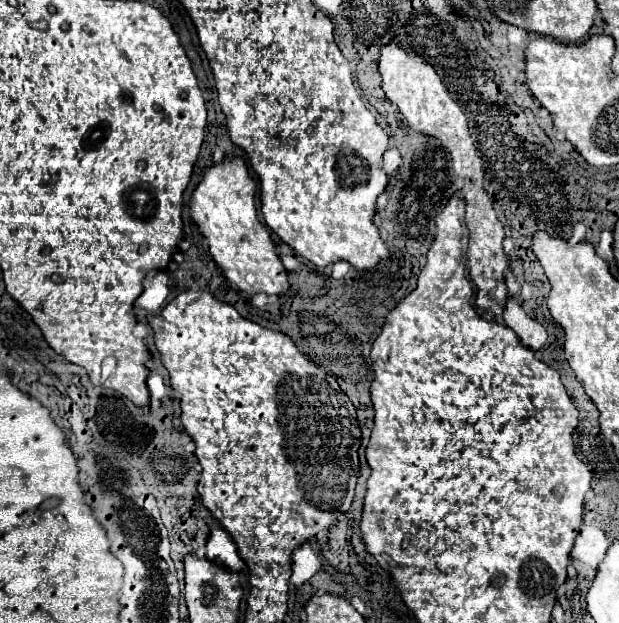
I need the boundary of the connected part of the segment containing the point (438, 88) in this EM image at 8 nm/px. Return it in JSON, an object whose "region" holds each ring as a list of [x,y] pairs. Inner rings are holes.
{"region":[[[388,43],[380,51],[380,65],[382,73],[382,91],[386,97],[400,109],[404,115],[406,127],[410,127],[416,133],[434,137],[442,143],[442,147],[450,153],[456,175],[482,175],[482,159],[470,139],[468,133],[468,121],[460,107],[452,101],[446,87],[442,85],[442,79],[436,75],[434,67],[424,63],[418,55],[406,53],[396,43]]]}

